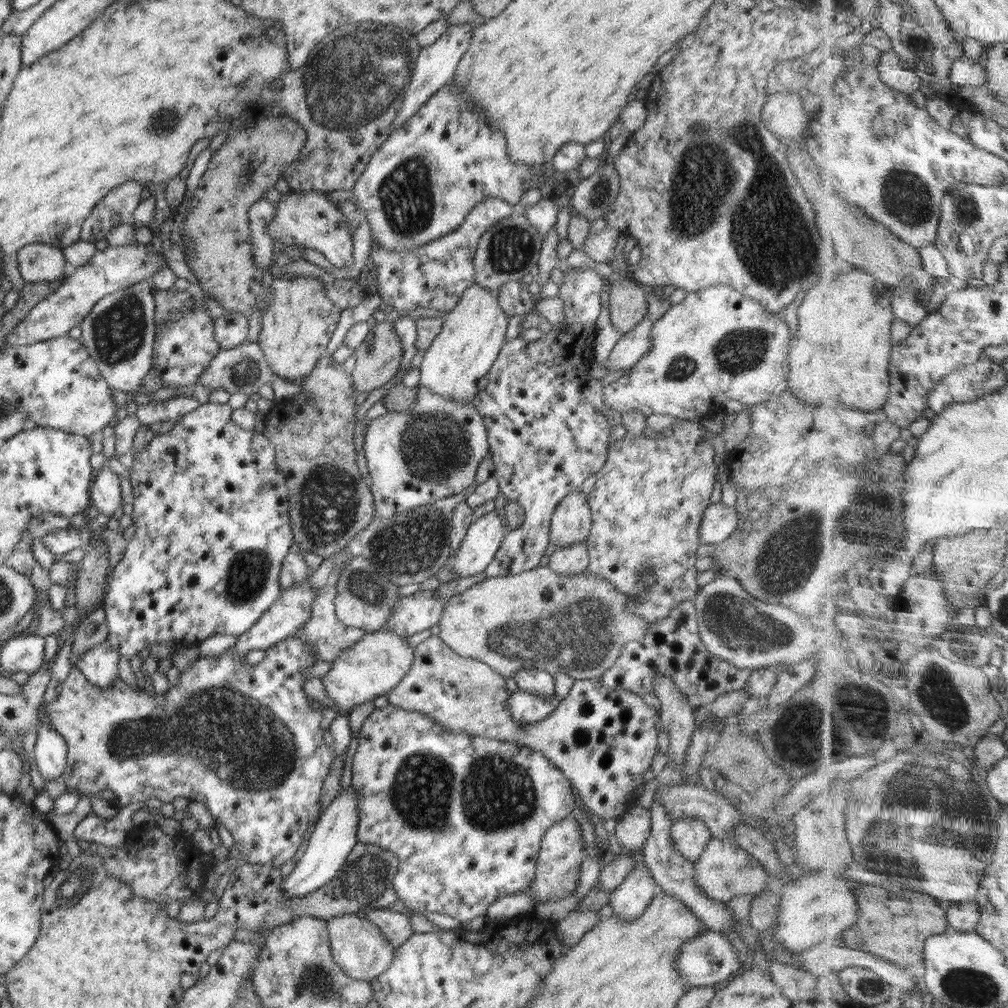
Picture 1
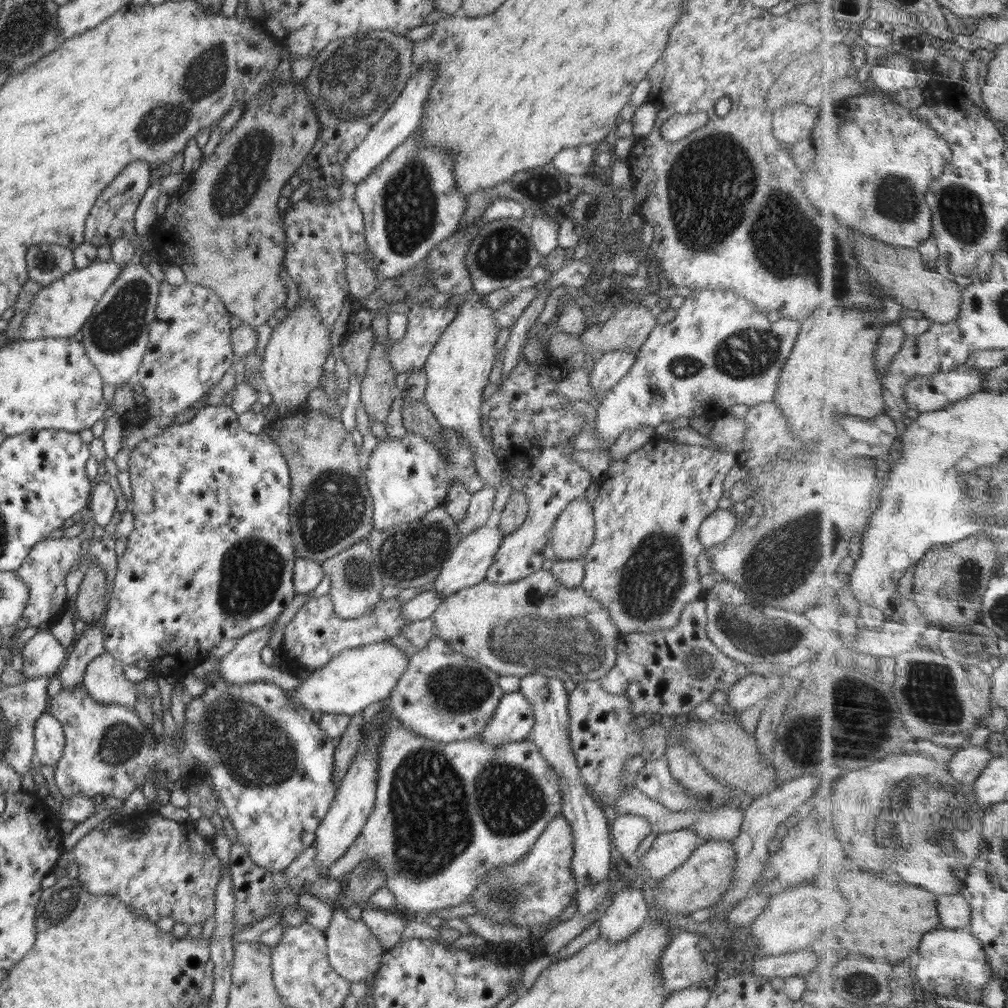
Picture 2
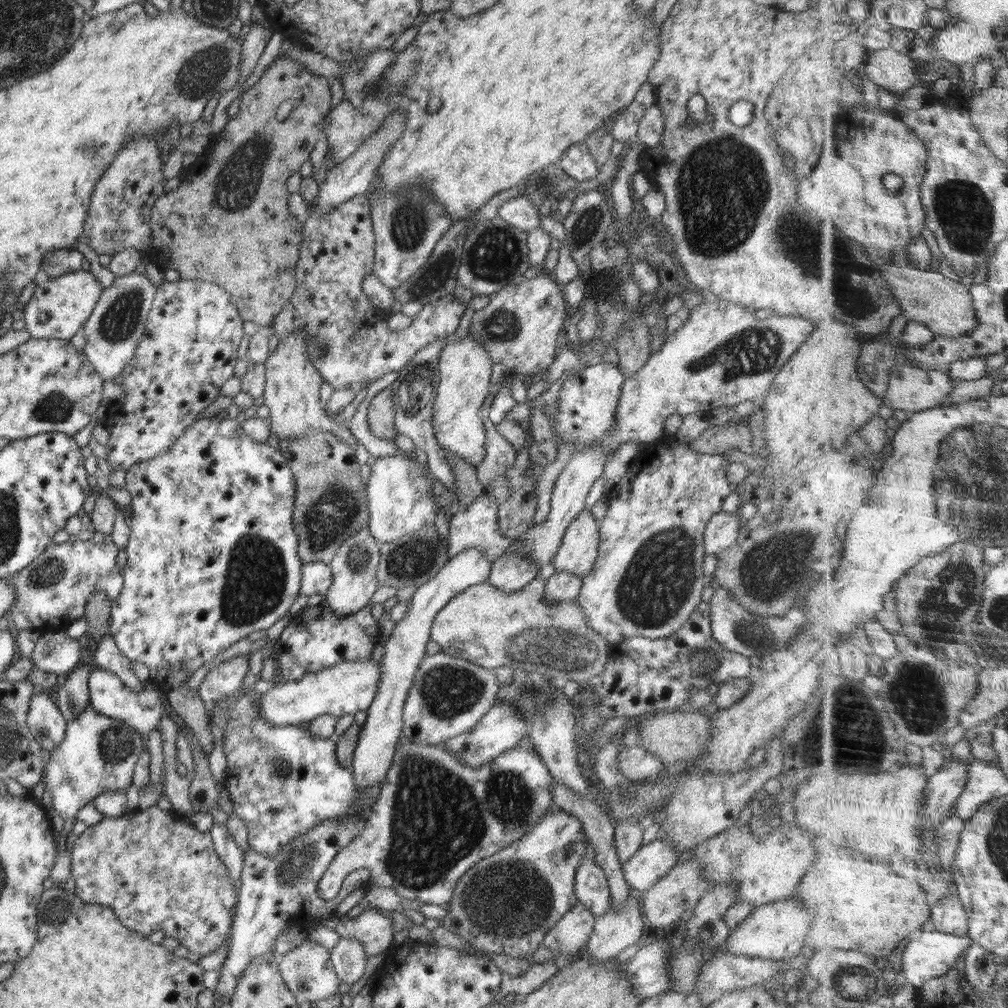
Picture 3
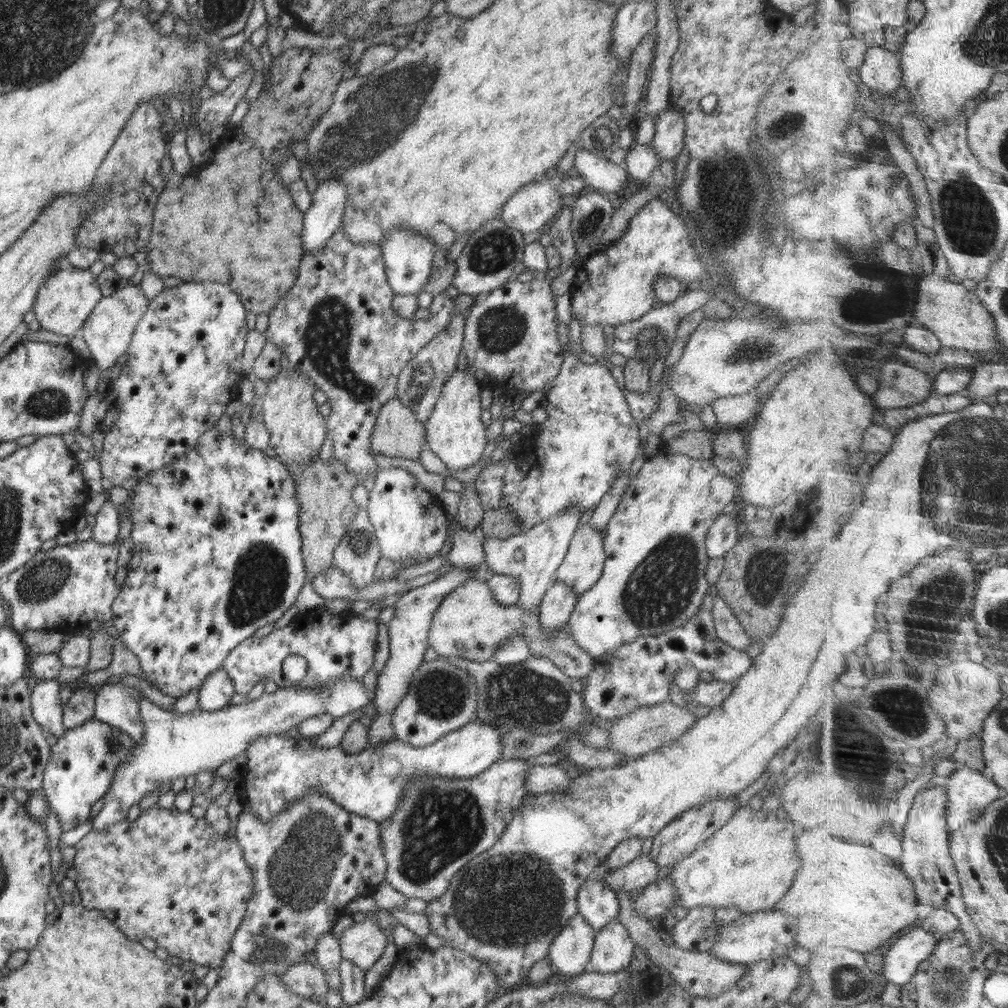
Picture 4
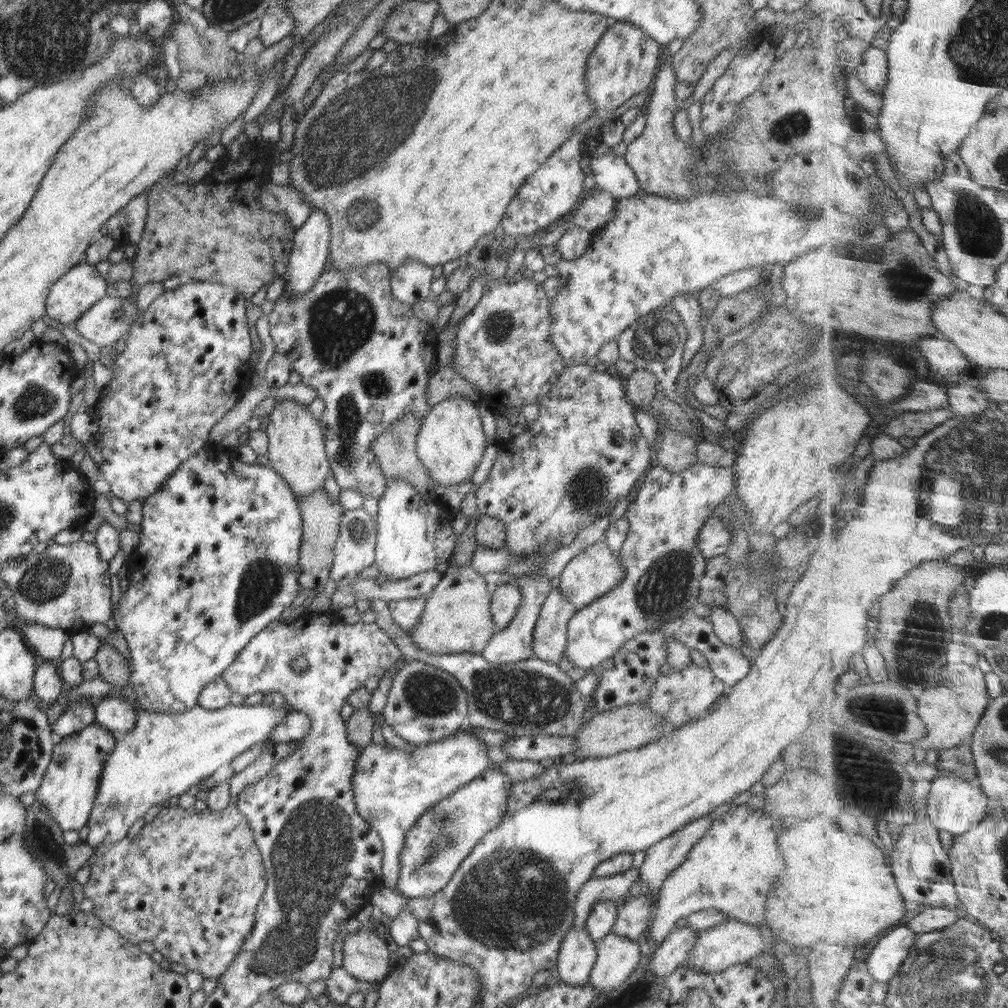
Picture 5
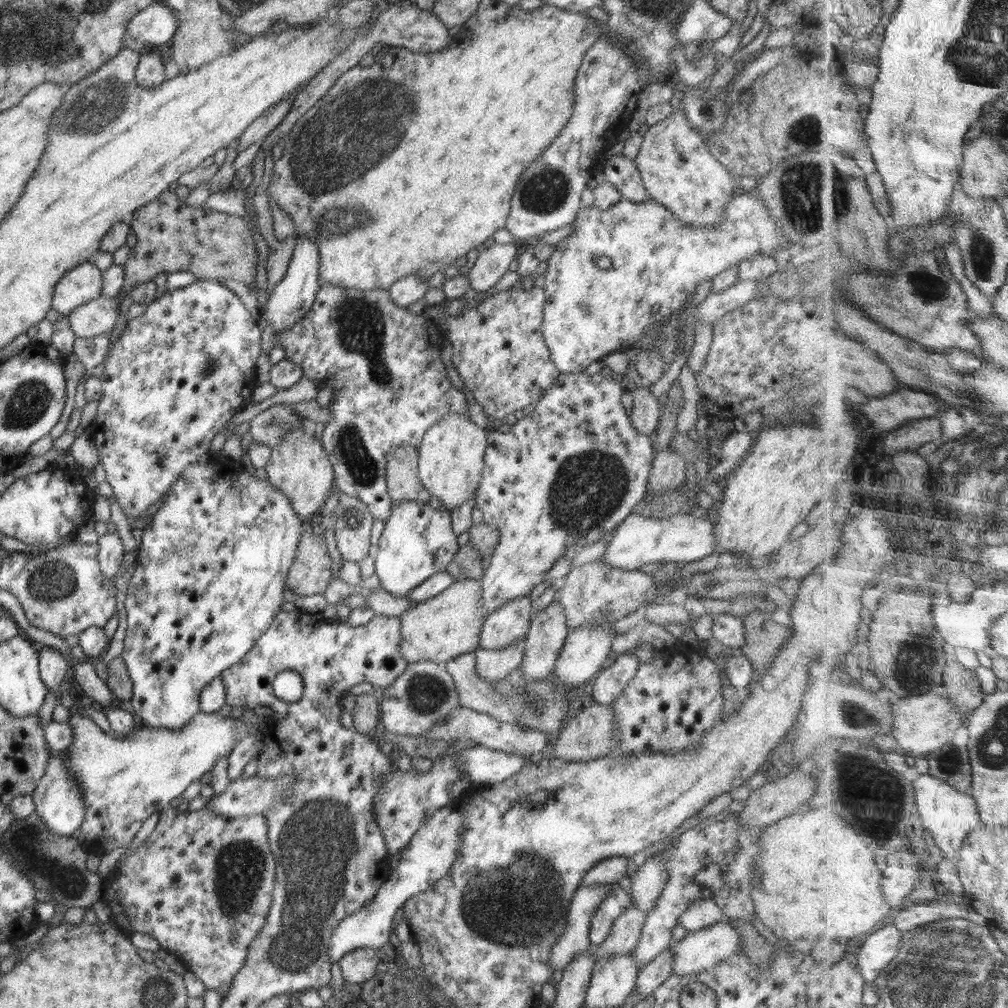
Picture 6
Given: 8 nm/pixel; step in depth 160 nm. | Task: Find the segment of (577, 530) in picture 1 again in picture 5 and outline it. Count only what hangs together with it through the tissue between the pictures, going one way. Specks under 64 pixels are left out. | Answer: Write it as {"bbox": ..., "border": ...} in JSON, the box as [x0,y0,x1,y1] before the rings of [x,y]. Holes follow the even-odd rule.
{"bbox":[556,541,625,611],"border":[[[598,541],[581,550],[574,558],[567,562],[564,570],[556,581],[556,588],[572,603],[576,611],[594,602],[600,595],[606,594],[612,587],[615,587],[625,575],[617,558],[605,541]]]}

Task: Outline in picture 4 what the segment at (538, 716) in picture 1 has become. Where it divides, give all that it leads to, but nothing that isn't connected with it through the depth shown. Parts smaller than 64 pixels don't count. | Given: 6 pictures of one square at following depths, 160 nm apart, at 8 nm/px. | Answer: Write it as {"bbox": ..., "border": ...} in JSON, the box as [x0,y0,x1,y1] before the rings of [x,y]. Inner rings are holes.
{"bbox":[237,719,504,825],"border":[[[473,719],[468,725],[425,747],[404,745],[394,738],[382,746],[370,746],[354,755],[346,755],[341,746],[327,749],[315,747],[307,740],[302,739],[298,742],[298,740],[289,739],[286,735],[268,736],[246,747],[248,764],[237,780],[237,792],[241,795],[241,800],[247,803],[254,814],[257,814],[261,822],[268,822],[283,808],[287,808],[291,802],[297,798],[303,798],[309,790],[317,790],[317,792],[327,794],[344,810],[375,820],[381,825],[397,809],[406,783],[418,777],[472,778],[493,766],[502,757],[503,744],[500,740],[502,734],[504,733],[501,733],[496,726]]]}

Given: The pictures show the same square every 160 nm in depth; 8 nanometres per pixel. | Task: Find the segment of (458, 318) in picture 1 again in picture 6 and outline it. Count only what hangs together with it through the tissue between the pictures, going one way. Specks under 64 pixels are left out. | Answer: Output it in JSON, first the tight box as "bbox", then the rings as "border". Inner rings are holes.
{"bbox":[417,414,486,512],"border":[[[447,414],[424,433],[417,446],[419,479],[432,496],[443,502],[444,510],[451,512],[477,494],[483,474],[486,445],[486,430],[463,414]]]}

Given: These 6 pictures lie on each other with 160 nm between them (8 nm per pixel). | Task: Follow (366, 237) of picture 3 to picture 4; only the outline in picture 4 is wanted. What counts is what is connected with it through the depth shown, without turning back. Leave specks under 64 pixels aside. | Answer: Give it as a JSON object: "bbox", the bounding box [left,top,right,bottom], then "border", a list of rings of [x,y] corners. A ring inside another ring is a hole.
{"bbox":[264,229,458,484],"border":[[[339,229],[320,252],[303,256],[295,284],[269,312],[268,329],[264,332],[269,342],[286,355],[294,370],[308,377],[316,389],[327,393],[329,399],[326,403],[332,410],[327,419],[327,433],[334,440],[333,456],[355,474],[357,484],[364,481],[363,478],[367,479],[368,472],[378,470],[371,450],[372,431],[380,407],[396,396],[397,378],[402,367],[414,360],[416,354],[448,326],[458,311],[453,300],[446,293],[440,293],[431,316],[415,322],[395,313],[392,308],[394,295],[388,285],[381,250],[372,245],[352,244]]]}

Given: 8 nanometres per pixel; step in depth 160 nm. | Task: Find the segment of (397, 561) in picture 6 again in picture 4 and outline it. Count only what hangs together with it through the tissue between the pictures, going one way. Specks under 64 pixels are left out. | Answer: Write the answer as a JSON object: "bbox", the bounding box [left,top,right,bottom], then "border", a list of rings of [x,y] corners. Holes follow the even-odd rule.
{"bbox":[367,467,448,565],"border":[[[400,467],[377,470],[374,488],[369,492],[370,500],[367,506],[370,522],[375,528],[375,537],[381,550],[382,557],[398,561],[402,565],[422,563],[426,559],[439,558],[439,552],[448,538],[447,515],[444,507],[437,501],[436,496],[424,491],[417,480]]]}

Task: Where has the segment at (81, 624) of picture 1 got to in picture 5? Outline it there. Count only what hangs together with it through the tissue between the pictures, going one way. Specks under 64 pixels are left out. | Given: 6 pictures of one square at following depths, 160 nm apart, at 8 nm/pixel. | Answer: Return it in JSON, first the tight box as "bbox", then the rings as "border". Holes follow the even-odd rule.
{"bbox":[50,702,95,738],"border":[[[74,702],[65,706],[65,712],[54,724],[50,725],[50,728],[61,738],[68,738],[93,723],[95,723],[95,708],[92,708],[90,704]]]}

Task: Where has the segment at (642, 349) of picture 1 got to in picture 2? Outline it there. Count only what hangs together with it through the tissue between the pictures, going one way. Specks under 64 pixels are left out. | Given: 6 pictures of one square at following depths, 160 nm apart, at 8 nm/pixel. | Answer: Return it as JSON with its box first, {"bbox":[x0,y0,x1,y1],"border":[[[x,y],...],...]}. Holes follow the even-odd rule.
{"bbox":[590,352,635,401],"border":[[[608,352],[595,360],[590,377],[590,386],[598,392],[600,401],[621,378],[624,378],[630,367],[635,364],[634,354],[628,352]]]}

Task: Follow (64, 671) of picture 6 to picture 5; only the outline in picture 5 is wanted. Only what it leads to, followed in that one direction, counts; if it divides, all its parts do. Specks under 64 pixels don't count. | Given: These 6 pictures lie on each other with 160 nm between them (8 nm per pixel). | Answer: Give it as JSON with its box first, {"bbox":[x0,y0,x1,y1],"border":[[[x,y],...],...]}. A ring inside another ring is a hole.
{"bbox":[33,659,66,707],"border":[[[39,659],[35,675],[33,676],[34,697],[43,707],[50,707],[58,702],[66,685],[58,675],[54,664],[56,661]]]}

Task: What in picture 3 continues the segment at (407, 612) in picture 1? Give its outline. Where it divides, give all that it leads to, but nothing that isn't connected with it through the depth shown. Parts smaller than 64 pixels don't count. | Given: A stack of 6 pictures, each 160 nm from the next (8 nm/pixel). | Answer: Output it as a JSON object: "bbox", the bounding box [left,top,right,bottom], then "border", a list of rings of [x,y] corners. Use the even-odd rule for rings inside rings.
{"bbox":[274,602,379,683],"border":[[[324,602],[304,607],[276,640],[282,646],[274,651],[278,683],[299,679],[304,674],[321,671],[342,661],[370,659],[379,626],[371,615],[370,604],[344,617],[337,617]]]}

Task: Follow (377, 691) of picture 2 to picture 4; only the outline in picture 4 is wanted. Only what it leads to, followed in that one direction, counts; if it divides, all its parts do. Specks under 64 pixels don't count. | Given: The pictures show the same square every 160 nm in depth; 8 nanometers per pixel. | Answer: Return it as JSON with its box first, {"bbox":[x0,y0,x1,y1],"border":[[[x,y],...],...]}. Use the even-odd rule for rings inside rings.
{"bbox":[90,678,369,830],"border":[[[337,678],[329,685],[320,687],[286,687],[283,684],[272,694],[263,693],[257,700],[247,700],[242,704],[228,704],[218,711],[194,710],[191,713],[178,714],[167,712],[150,702],[146,697],[138,700],[140,718],[144,733],[142,743],[136,743],[132,753],[126,757],[124,763],[120,763],[114,771],[114,778],[110,790],[103,796],[103,806],[99,811],[93,813],[90,821],[93,829],[105,830],[114,826],[116,822],[127,818],[127,812],[133,804],[138,804],[142,797],[149,792],[164,794],[170,790],[169,782],[178,777],[196,776],[198,772],[206,770],[213,773],[222,764],[237,759],[246,752],[246,747],[256,740],[268,738],[268,736],[285,735],[294,726],[298,727],[300,722],[320,714],[328,713],[333,718],[346,716],[358,709],[362,709],[369,702],[366,687],[361,679]]]}

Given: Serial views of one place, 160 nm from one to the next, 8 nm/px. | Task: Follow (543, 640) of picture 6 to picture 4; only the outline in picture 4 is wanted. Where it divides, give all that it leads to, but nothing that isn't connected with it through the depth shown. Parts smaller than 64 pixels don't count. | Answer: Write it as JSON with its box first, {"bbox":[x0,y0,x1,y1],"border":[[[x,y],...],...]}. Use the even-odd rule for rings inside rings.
{"bbox":[538,580,577,637],"border":[[[558,580],[546,590],[538,611],[541,629],[547,637],[562,627],[566,628],[577,597],[571,586]]]}

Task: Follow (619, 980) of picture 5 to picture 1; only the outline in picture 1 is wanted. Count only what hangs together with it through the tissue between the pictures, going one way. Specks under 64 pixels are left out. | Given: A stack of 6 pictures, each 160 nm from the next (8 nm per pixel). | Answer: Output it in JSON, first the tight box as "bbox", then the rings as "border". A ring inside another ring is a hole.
{"bbox":[609,863,658,921],"border":[[[638,863],[610,893],[609,904],[621,921],[638,918],[654,898],[658,886],[643,863]]]}

